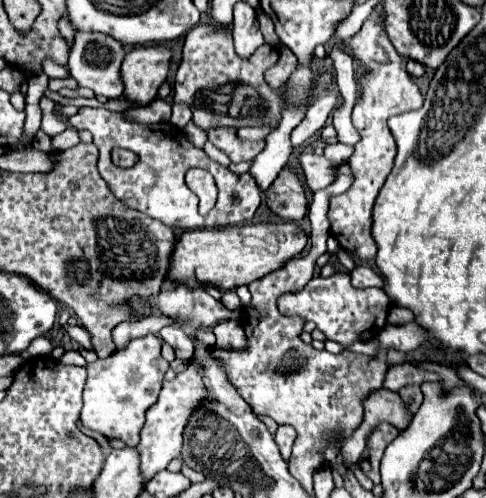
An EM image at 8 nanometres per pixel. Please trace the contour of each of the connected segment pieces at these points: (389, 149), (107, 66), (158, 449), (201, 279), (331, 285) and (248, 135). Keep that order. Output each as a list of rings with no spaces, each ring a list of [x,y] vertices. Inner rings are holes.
[[[370,14],[370,18],[364,22],[362,30],[352,36],[350,40],[342,42],[346,50],[350,50],[362,66],[358,68],[358,82],[362,86],[362,96],[358,104],[354,104],[352,110],[352,124],[360,134],[360,142],[354,146],[354,154],[350,156],[350,170],[352,170],[352,186],[340,194],[330,198],[330,210],[328,210],[328,220],[330,220],[330,234],[340,242],[340,248],[352,254],[354,258],[366,262],[376,256],[376,244],[370,236],[370,226],[372,226],[372,206],[374,200],[386,180],[386,176],[392,170],[394,156],[396,156],[396,144],[388,128],[388,118],[418,110],[422,108],[422,94],[418,86],[412,82],[410,74],[406,72],[404,58],[394,50],[390,44],[378,14]]]
[[[74,32],[74,42],[70,46],[68,72],[78,82],[78,86],[94,90],[96,96],[120,98],[122,96],[122,80],[120,80],[120,64],[124,58],[124,44],[112,40],[112,36],[104,36],[98,32]]]
[[[192,362],[174,380],[164,382],[158,402],[152,408],[148,408],[148,412],[146,412],[146,422],[144,422],[144,428],[140,430],[140,442],[136,446],[136,450],[140,454],[140,472],[146,480],[154,478],[160,470],[164,470],[170,464],[170,460],[180,456],[182,430],[184,430],[192,410],[196,408],[196,404],[204,398],[204,394],[206,394],[206,390],[200,382],[198,368]]]
[[[296,222],[286,224],[244,224],[222,230],[184,232],[172,250],[168,276],[164,282],[176,282],[188,288],[218,288],[220,292],[250,284],[278,268],[306,246],[306,232]]]
[[[336,272],[330,278],[314,276],[300,292],[288,292],[280,296],[278,308],[286,316],[300,316],[316,324],[328,340],[340,346],[350,346],[354,342],[374,340],[388,324],[388,296],[380,288],[354,288],[346,272]]]
[[[254,126],[254,128],[238,128],[236,136],[240,136],[240,140],[264,140],[270,134],[268,126]]]

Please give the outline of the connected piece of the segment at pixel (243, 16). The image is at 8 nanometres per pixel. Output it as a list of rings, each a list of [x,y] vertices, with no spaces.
[[[238,2],[234,6],[234,22],[232,22],[232,38],[234,38],[234,46],[236,46],[236,54],[240,58],[248,58],[254,54],[256,48],[260,48],[264,44],[264,38],[258,30],[258,20],[256,20],[256,12],[244,4]]]

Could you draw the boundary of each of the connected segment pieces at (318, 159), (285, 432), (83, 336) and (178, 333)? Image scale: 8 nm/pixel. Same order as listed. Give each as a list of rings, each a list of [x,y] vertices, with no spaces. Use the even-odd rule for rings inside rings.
[[[300,154],[298,156],[298,162],[300,162],[300,168],[304,172],[304,180],[306,180],[308,190],[316,192],[320,188],[326,188],[334,180],[336,166],[330,164],[324,156]]]
[[[278,426],[276,434],[274,434],[274,440],[282,452],[282,458],[288,462],[290,460],[290,454],[292,454],[292,444],[294,444],[294,438],[296,438],[296,432],[292,426]]]
[[[66,326],[66,332],[86,350],[92,350],[92,338],[88,336],[88,332],[82,326]]]
[[[176,324],[166,326],[160,330],[160,338],[176,350],[176,358],[190,360],[190,356],[194,352],[194,344],[192,344],[192,338],[188,336],[188,332],[184,332],[184,328],[180,328]]]

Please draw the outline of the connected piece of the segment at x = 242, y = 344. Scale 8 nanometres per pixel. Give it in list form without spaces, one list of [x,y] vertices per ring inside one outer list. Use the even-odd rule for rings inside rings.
[[[238,320],[220,322],[218,326],[214,326],[214,334],[216,334],[216,346],[220,346],[224,350],[244,350],[244,348],[248,348],[244,328],[240,326]]]

